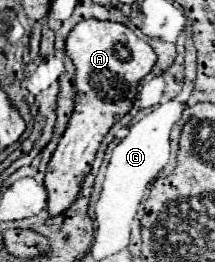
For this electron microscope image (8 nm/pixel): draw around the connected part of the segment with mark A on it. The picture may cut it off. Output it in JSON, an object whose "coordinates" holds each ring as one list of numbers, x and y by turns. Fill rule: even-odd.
{"coordinates":[[84,19,70,31,66,39,66,55,76,67,76,99,66,131,46,167,44,185,48,191,50,215,60,215,74,203,84,177,92,169,100,141,108,129,132,109,140,79,146,77,156,63,152,47,144,39,138,39,134,31,122,23,98,19]]}

